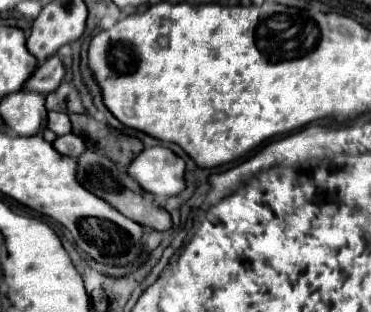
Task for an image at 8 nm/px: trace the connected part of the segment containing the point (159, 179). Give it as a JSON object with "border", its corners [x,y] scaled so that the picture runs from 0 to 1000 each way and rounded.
{"border":[[[450,471],[380,484],[342,554],[407,625],[477,625],[499,606],[499,522]]]}

